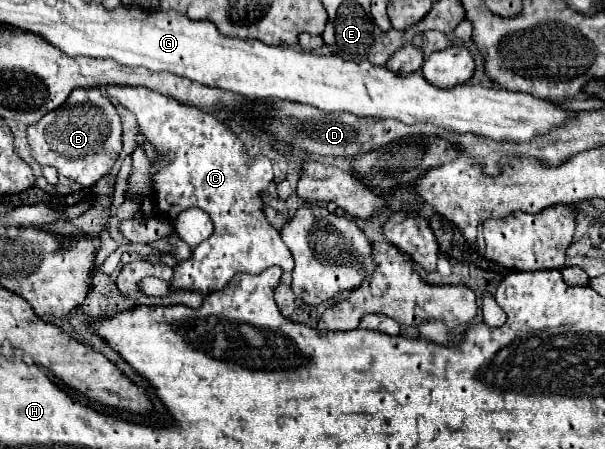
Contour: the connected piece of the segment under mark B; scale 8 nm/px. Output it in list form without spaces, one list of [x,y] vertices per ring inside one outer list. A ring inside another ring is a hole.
[[[74,89],[66,101],[66,107],[58,107],[50,113],[46,113],[38,123],[28,127],[28,143],[32,147],[32,155],[40,165],[52,165],[58,169],[60,175],[90,187],[94,185],[98,179],[102,179],[112,163],[114,163],[114,155],[120,153],[120,137],[122,137],[122,125],[120,125],[120,117],[114,109],[114,105],[108,101],[108,97],[100,91],[100,89]]]

